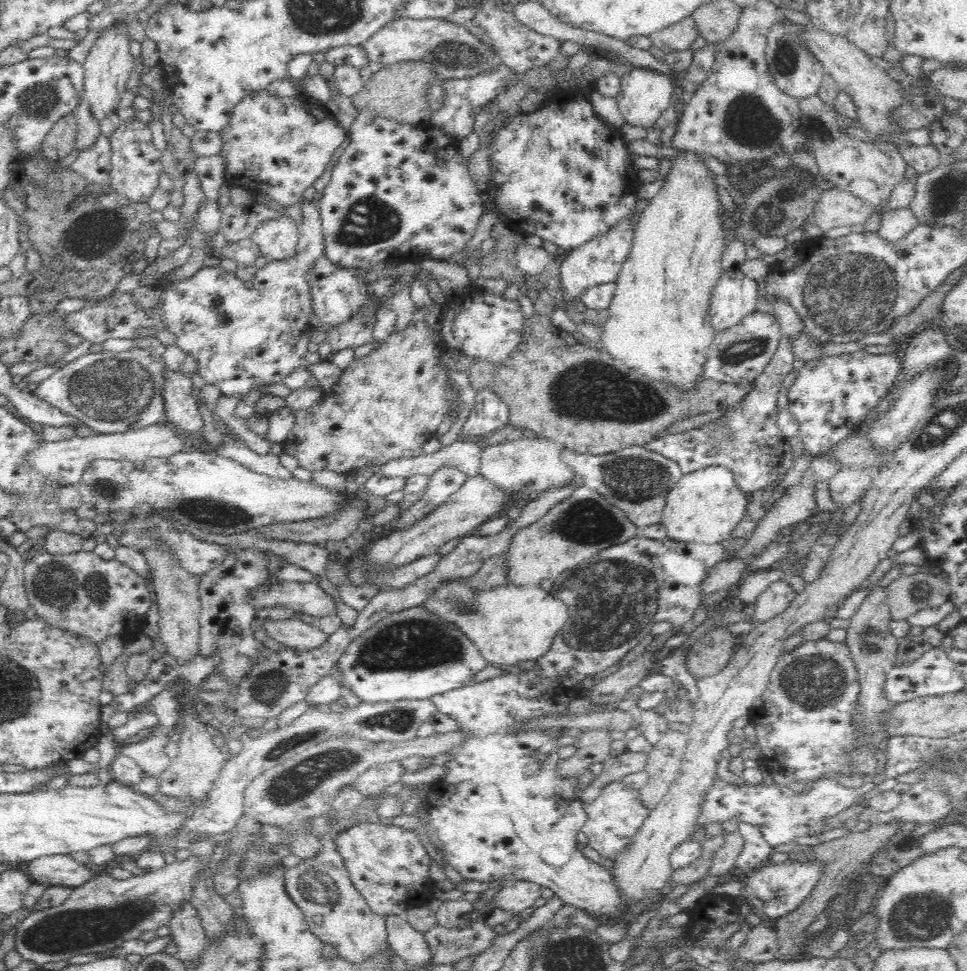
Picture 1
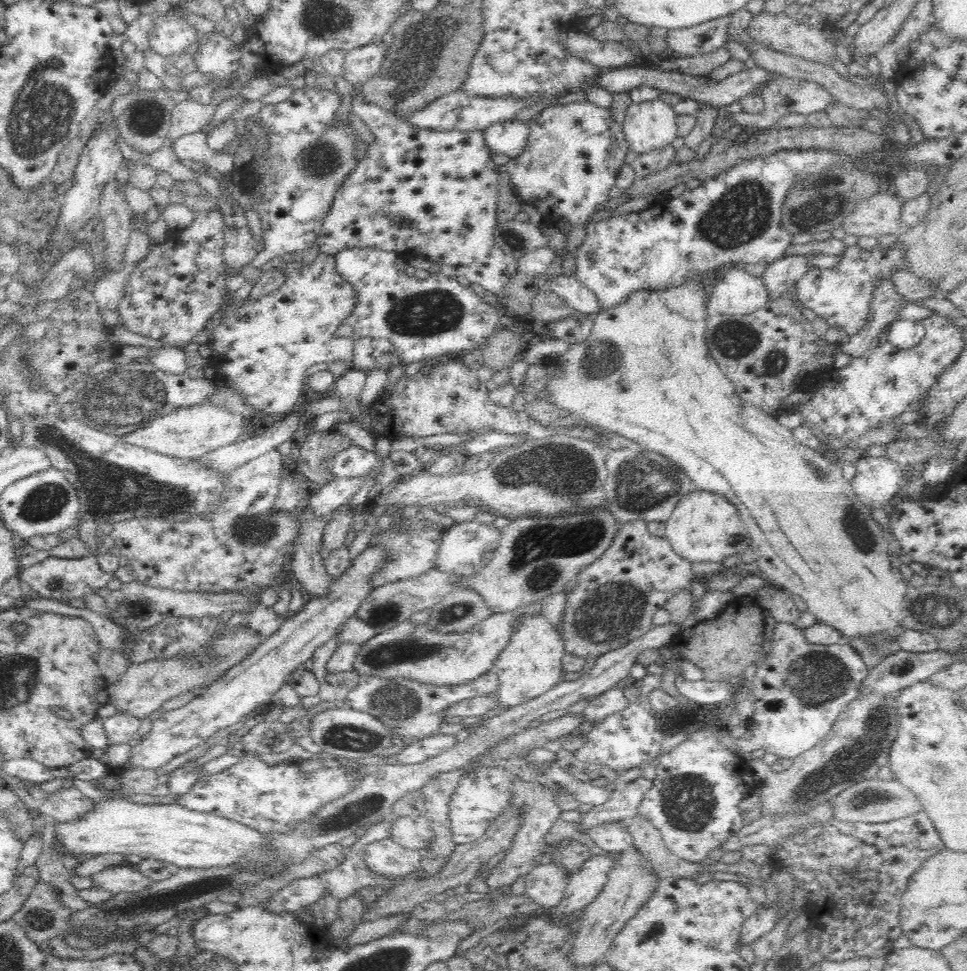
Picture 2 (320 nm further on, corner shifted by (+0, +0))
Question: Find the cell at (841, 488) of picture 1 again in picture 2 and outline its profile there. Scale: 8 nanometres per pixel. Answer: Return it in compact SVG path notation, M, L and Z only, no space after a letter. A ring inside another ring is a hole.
M870 455L862 456L855 464L855 476L850 483L856 498L860 502L869 506L870 509L887 509L888 502L898 494L900 484L902 484L902 474L904 466L900 463L890 460L888 457L872 457Z

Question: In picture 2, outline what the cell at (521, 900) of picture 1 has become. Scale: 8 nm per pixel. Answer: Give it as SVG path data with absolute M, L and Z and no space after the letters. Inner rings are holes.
M550 862L534 867L525 878L526 896L550 910L560 904L569 882L564 867Z

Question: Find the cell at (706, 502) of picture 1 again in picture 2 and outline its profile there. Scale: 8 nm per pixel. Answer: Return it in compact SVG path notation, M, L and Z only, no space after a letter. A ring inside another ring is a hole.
M689 492L680 498L674 513L665 523L664 539L673 550L690 563L723 563L732 554L744 552L750 546L750 536L736 507L720 494Z

